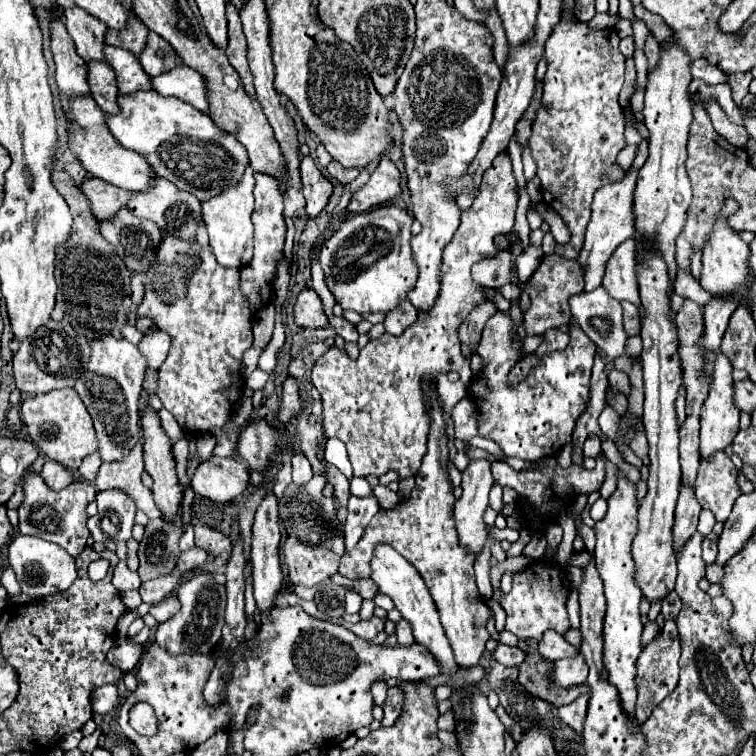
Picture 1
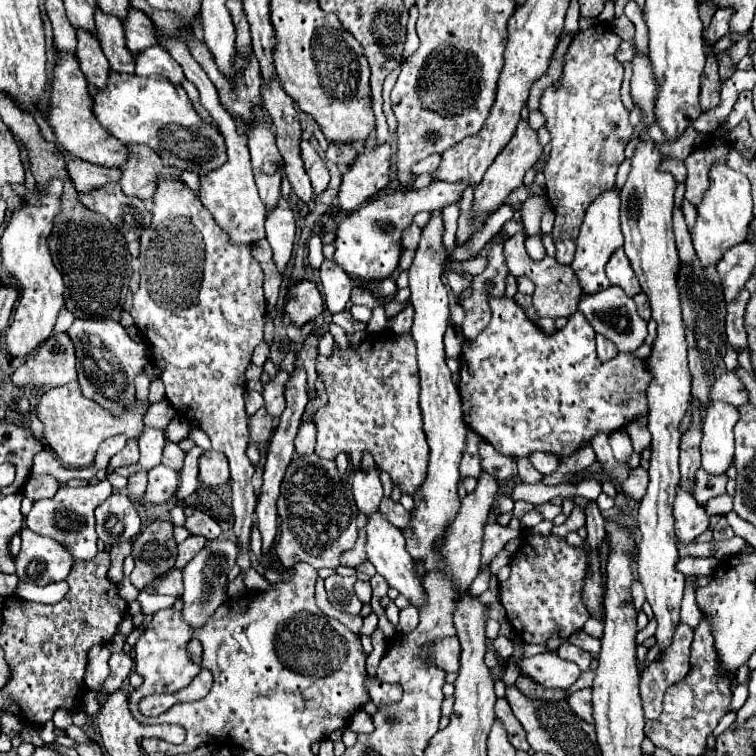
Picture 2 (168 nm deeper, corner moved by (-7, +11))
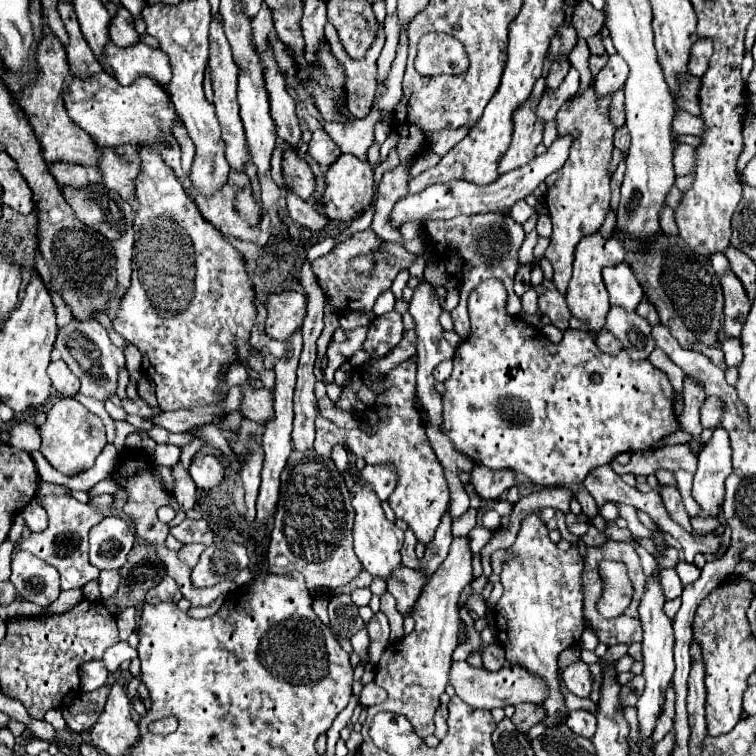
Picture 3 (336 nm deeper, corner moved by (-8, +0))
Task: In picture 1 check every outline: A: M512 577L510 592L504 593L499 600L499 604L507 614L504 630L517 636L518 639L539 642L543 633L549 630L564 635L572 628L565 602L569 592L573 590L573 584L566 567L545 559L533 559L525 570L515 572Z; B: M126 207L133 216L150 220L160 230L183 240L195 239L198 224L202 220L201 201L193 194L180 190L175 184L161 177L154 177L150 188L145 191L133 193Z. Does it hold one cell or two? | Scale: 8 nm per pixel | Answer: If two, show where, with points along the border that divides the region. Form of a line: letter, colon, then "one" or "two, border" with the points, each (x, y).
A: one
B: one

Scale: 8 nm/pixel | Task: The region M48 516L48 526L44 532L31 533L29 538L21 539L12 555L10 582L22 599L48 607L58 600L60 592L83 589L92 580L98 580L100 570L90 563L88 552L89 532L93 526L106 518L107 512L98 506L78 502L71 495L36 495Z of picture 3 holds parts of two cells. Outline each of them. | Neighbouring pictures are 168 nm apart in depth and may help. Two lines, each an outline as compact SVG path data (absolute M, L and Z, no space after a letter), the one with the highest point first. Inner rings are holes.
M36 495L36 501L40 507L47 511L47 529L44 532L31 533L29 538L21 539L17 549L29 551L30 554L41 558L47 565L53 566L60 575L62 591L83 589L88 582L98 580L100 570L93 567L88 556L90 549L88 537L91 528L106 518L107 512L98 506L78 502L71 495Z
M17 549L12 555L10 582L22 599L48 607L60 596L60 575L51 565L29 551Z

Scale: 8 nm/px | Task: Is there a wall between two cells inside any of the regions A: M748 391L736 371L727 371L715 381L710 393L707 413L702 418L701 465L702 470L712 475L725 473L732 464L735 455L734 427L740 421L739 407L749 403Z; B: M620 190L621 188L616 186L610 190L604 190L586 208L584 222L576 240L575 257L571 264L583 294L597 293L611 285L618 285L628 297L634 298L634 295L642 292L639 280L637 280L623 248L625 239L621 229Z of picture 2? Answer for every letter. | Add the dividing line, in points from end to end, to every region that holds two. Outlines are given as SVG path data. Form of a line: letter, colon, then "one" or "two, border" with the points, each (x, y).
A: two, border (709, 404), (713, 400), (724, 400), (738, 408)
B: two, border (622, 247), (620, 246), (609, 257), (604, 266), (605, 275), (611, 284)

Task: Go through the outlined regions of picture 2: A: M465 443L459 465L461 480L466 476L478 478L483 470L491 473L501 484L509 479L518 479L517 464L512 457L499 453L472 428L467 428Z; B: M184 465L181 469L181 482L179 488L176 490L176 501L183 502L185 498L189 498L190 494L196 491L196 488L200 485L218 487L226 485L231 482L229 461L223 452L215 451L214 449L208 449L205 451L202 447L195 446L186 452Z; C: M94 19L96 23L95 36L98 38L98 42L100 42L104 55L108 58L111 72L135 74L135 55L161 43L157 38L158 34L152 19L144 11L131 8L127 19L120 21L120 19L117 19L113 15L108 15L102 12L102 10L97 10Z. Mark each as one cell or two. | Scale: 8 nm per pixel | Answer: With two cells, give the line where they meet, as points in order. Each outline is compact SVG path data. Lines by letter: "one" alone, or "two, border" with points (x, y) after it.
A: two, border (485, 440), (478, 446), (482, 470)
B: two, border (205, 451), (198, 459), (197, 478), (200, 484)
C: two, border (123, 21), (126, 45), (134, 55)

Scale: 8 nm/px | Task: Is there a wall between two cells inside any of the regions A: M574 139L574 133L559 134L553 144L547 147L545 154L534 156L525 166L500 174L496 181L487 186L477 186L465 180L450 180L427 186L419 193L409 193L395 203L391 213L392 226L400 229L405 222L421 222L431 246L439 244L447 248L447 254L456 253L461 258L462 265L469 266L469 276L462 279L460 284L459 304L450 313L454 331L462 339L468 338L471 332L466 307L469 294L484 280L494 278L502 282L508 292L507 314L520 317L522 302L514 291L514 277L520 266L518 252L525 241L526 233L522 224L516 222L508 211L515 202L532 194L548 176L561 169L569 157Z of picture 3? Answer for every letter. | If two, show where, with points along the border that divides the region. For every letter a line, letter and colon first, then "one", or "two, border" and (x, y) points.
A: two, border (507, 212), (486, 211), (476, 214), (460, 214), (449, 219), (426, 219), (422, 223)

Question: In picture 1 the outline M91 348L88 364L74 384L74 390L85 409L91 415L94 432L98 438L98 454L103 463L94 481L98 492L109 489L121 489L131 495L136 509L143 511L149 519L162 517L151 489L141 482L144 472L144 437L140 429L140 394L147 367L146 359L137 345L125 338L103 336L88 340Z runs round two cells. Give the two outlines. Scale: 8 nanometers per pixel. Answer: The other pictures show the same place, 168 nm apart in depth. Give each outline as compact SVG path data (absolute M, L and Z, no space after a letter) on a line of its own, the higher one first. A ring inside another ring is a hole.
M103 336L88 340L91 348L88 364L74 384L74 390L91 415L98 438L98 454L104 462L125 459L140 440L140 394L147 367L137 345L125 338Z
M140 431L140 440L136 447L129 451L125 459L113 462L104 462L99 466L99 472L94 481L98 492L109 489L121 489L131 495L135 501L136 509L143 511L149 519L162 517L158 510L151 489L141 482L144 472L144 437Z

